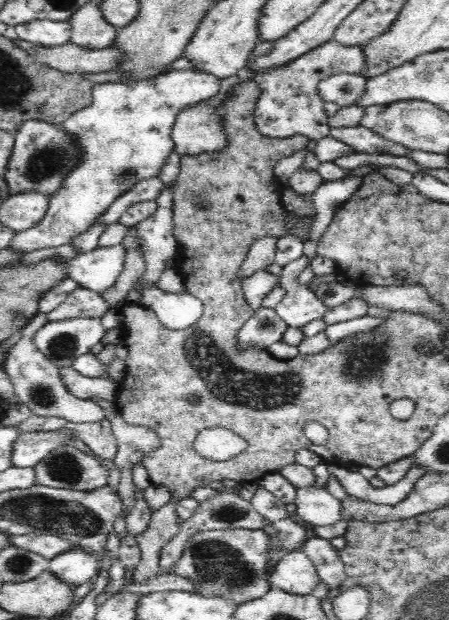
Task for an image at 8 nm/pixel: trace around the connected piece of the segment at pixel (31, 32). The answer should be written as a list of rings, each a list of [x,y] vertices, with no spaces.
[[[35,20],[16,29],[20,40],[42,47],[61,47],[71,41],[70,21]]]

